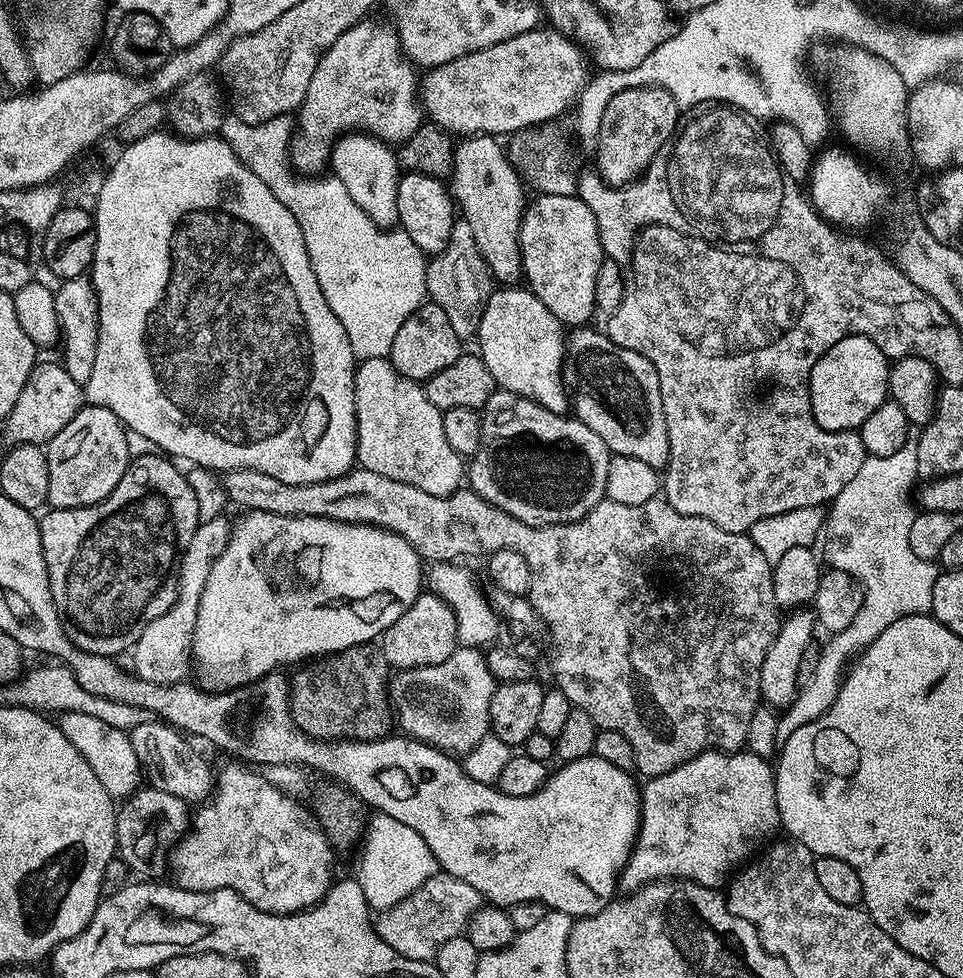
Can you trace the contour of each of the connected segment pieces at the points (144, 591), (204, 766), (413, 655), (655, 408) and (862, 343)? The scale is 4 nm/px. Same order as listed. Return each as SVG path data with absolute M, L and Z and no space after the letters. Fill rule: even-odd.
M164 454L133 459L122 482L102 502L89 508L52 508L39 517L42 554L62 630L83 652L111 656L127 652L154 618L176 601L178 557L202 522L200 500L192 484Z
M145 718L140 724L135 724L133 728L130 730L130 737L132 739L132 745L134 746L134 754L138 754L138 762L140 763L140 767L142 769L143 775L146 777L147 783L151 785L153 788L157 788L158 790L162 790L166 794L174 794L178 799L183 800L185 802L191 802L191 800L200 800L196 802L204 802L209 799L213 795L214 792L214 768L212 772L212 768L207 764L206 761L203 760L202 757L199 756L198 753L192 749L193 741L189 739L187 735L183 731L177 730L172 727L170 724L165 724L163 720L159 718Z
M424 590L410 606L410 610L406 610L406 614L398 618L398 622L385 630L382 651L389 665L396 670L438 666L438 662L446 662L446 658L456 652L457 634L458 622L454 618L454 610L450 610L450 606L446 606L444 599L435 592Z
M576 326L567 333L564 341L564 367L562 369L562 375L564 377L565 389L572 390L572 387L576 384L576 396L574 392L575 419L581 420L586 426L590 426L590 430L594 430L594 434L598 434L598 438L602 438L602 442L606 442L609 452L617 456L638 458L641 462L646 462L646 466L650 466L657 470L663 469L665 465L667 465L670 442L668 441L668 435L666 434L666 414L662 410L662 394L660 393L660 387L658 386L658 374L654 370L654 366L650 366L650 362L646 358L642 358L642 354L618 346L608 337L607 331L600 330L600 332L595 332L595 330L592 329L592 326Z
M847 336L830 346L830 350L818 358L808 383L812 413L818 426L829 432L858 430L862 422L889 399L889 367L889 357L865 336Z

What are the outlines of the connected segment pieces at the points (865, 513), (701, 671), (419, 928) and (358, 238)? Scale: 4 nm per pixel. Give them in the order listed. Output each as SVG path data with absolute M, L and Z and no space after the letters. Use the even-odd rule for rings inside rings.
M912 426L902 450L886 454L886 458L865 455L858 474L842 486L842 494L830 501L822 529L823 559L828 559L831 567L850 574L862 585L862 610L846 630L831 633L828 641L822 644L814 674L799 685L796 699L783 709L778 734L774 737L778 746L783 746L794 730L802 730L802 726L826 714L838 694L846 669L874 642L874 638L878 638L878 634L882 634L882 630L886 630L886 626L907 616L923 616L932 611L937 565L931 560L918 558L914 550L910 550L910 522L914 522L916 512L908 495L911 492L913 495L918 480L919 437L920 428Z
M361 466L353 467L351 472L344 476L332 478L326 482L310 482L309 484L287 484L286 482L278 482L278 478L270 478L270 474L262 474L262 470L250 470L249 468L234 468L231 472L223 473L224 492L240 507L240 510L251 510L253 512L269 512L270 514L282 514L283 516L313 516L314 518L330 518L338 522L346 522L347 524L373 524L376 528L385 528L394 534L398 534L402 538L406 538L406 542L410 542L414 546L414 550L425 561L428 562L460 562L465 558L463 556L481 556L487 558L493 552L498 550L514 550L518 554L522 554L522 558L526 558L526 566L530 566L530 590L527 599L531 600L532 608L540 618L540 623L552 635L552 648L556 653L552 656L552 664L556 667L555 687L562 689L566 694L566 698L570 698L573 706L586 710L586 714L590 714L590 718L594 718L597 729L605 728L606 730L618 730L618 734L622 734L622 738L626 738L626 742L630 742L630 746L634 746L634 762L636 763L635 771L641 772L644 778L653 776L661 776L670 770L674 770L678 766L682 766L688 760L693 760L698 754L709 750L719 750L721 752L734 752L743 749L748 742L748 731L750 730L750 718L754 718L754 710L761 703L760 694L760 675L762 674L762 662L766 658L766 650L770 650L770 646L774 642L777 630L780 629L782 619L781 609L776 607L776 599L774 598L774 582L772 581L772 565L773 561L766 558L766 554L762 554L762 550L758 550L758 546L754 546L751 535L742 532L727 532L718 526L714 526L714 522L710 522L706 518L698 518L697 516L687 516L686 514L678 514L678 510L674 510L674 506L670 506L668 501L663 498L657 498L646 502L642 506L622 506L622 502L614 502L607 498L598 502L598 506L594 506L594 510L590 510L590 514L586 514L581 520L575 520L569 524L551 524L550 526L530 526L526 522L518 522L518 518L514 518L510 514L506 514L506 510L502 510L498 506L494 506L490 502L486 502L486 498L482 498L479 494L471 490L461 490L459 492L451 492L448 496L435 496L434 494L426 494L426 490L420 490L416 486L410 486L404 482L394 481L386 478L383 474L376 474L373 470L368 470Z
M440 870L427 879L414 894L402 898L392 908L385 908L375 917L376 933L398 954L411 960L433 961L443 943L461 935L471 918L483 905L481 893L462 879Z
M286 115L286 126L282 130L278 128L278 117L276 117L276 126L270 128L268 134L264 134L258 142L252 144L252 150L256 156L256 168L272 168L270 190L276 195L278 202L282 202L282 206L286 206L286 210L290 210L290 214L294 214L294 222L298 222L298 230L302 230L302 239L306 241L306 254L310 254L310 266L314 266L314 278L318 278L318 286L322 286L322 294L326 298L330 310L334 310L334 318L338 318L338 322L342 322L342 330L346 330L346 338L350 338L350 346L354 350L357 361L391 357L394 338L398 335L398 330L402 330L402 322L406 322L406 318L410 318L410 314L417 312L420 305L425 303L428 290L426 254L421 248L414 246L410 234L406 234L403 230L385 230L374 222L370 222L366 210L362 210L362 206L358 206L358 202L354 202L354 198L350 198L346 186L342 186L342 182L334 174L296 174L300 176L292 176L294 168L290 163L290 137L293 131L294 120L291 115Z

